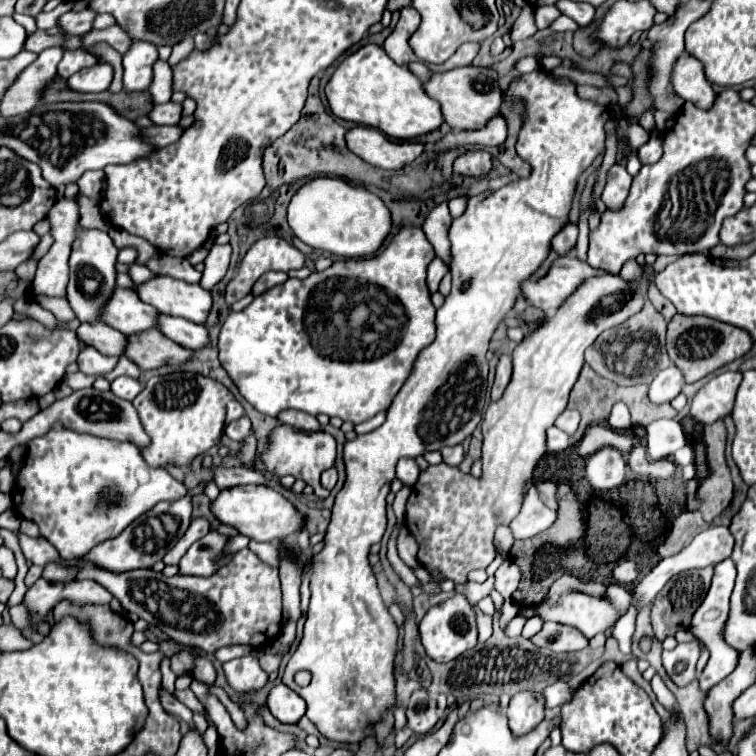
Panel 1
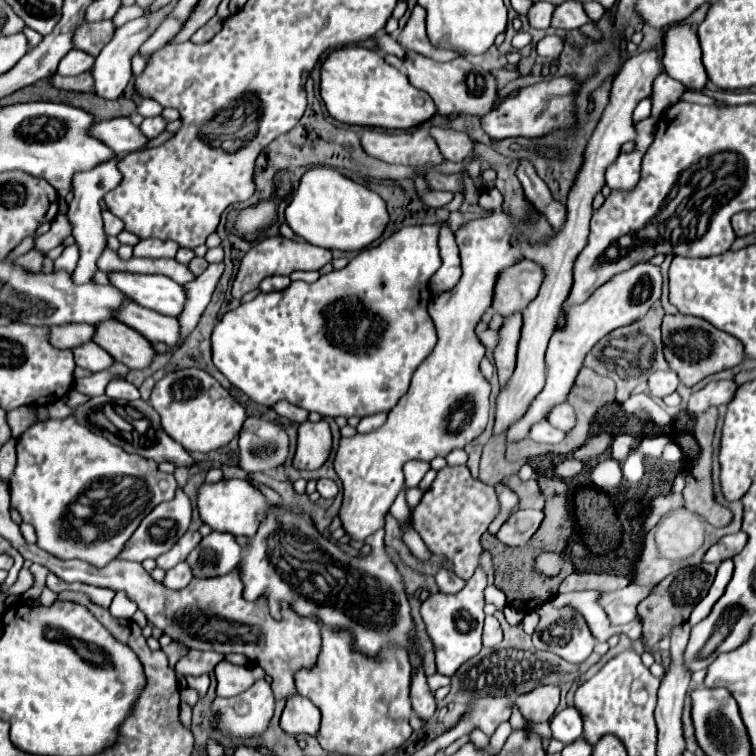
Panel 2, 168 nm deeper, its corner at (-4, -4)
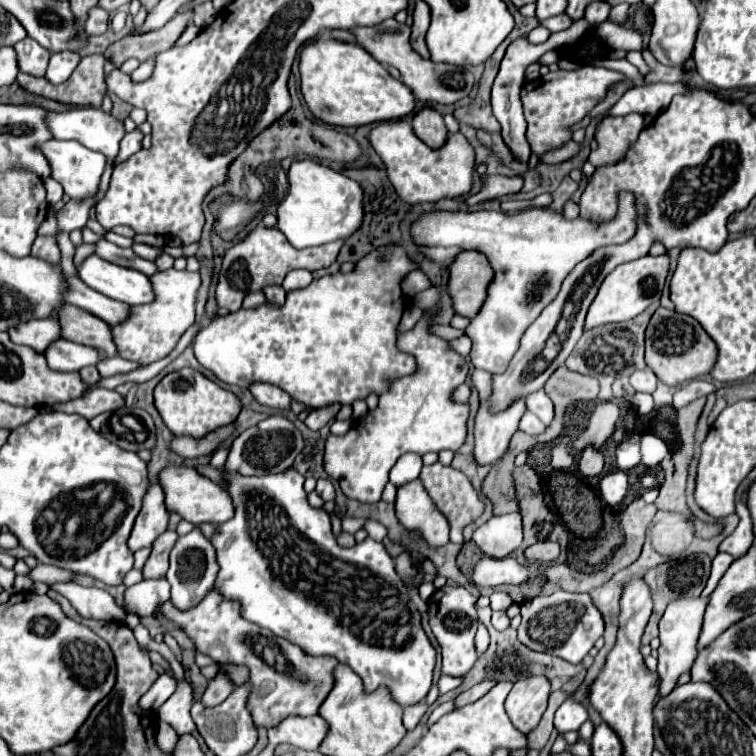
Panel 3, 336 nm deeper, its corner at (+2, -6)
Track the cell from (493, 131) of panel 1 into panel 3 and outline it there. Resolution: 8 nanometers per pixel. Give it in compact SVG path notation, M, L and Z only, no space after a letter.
M580 66L576 70L558 70L536 80L530 80L522 88L524 116L528 122L526 138L536 156L544 154L550 148L556 148L572 138L570 126L580 122L598 102L602 102L608 90L620 82L628 80L622 72L598 68L598 66Z

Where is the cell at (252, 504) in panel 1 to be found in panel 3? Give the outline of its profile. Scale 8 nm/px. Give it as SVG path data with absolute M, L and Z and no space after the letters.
M166 466L160 474L158 474L158 482L164 490L164 502L168 512L176 512L180 514L184 520L196 524L202 522L210 522L210 524L220 524L226 522L234 516L234 506L230 500L230 494L226 490L222 490L216 482L200 476L194 468L188 466Z

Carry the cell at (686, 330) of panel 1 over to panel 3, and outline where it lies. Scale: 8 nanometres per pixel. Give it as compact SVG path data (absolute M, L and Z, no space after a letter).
M658 308L646 328L646 366L668 386L678 386L710 372L716 362L716 344L706 330L690 316Z

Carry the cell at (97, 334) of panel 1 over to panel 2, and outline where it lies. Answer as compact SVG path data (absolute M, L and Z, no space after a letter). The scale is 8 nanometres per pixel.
M90 324L52 326L52 330L50 330L50 342L56 348L78 348L84 342L92 342L94 334L96 334L96 328L90 326Z

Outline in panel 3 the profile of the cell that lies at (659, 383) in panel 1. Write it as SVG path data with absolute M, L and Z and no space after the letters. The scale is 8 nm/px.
M635 368L632 376L630 376L630 384L632 384L632 388L636 392L648 392L648 394L652 394L656 390L658 378L654 376L654 372L650 368L644 368L642 370Z

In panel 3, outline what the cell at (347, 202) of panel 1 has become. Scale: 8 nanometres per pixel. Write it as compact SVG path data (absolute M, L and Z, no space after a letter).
M294 160L288 170L288 194L278 206L278 228L294 248L322 246L348 238L362 224L362 188L342 172L336 172L316 160Z

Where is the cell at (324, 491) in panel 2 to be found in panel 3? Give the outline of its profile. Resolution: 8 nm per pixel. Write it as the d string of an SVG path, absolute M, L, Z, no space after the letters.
M318 480L318 486L316 486L316 492L322 496L322 500L334 500L336 492L334 492L334 486L330 480Z

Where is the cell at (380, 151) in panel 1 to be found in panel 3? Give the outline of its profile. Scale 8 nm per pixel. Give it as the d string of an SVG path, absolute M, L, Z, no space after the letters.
M404 116L398 120L380 122L376 128L372 128L368 140L376 150L376 154L382 158L386 170L390 172L390 182L394 190L404 202L408 204L438 202L442 198L456 198L470 194L476 154L472 144L464 138L462 132L448 134L446 144L438 150L432 150L420 138L416 138L410 126L410 118Z

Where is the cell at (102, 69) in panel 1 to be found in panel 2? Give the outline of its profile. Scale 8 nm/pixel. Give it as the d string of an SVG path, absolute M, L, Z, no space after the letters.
M170 2L168 6L164 6L164 8L156 10L156 12L152 12L148 18L130 20L128 24L124 24L122 28L116 30L114 38L102 48L100 56L96 58L96 64L94 64L92 70L90 70L90 74L92 74L92 78L94 78L94 92L96 92L96 94L100 94L102 98L108 98L108 100L116 100L116 98L124 92L126 84L128 84L130 78L132 78L132 68L130 68L132 56L134 56L134 54L138 52L138 48L150 38L150 34L158 28L158 24L160 24L160 22L164 20L164 16L172 10L172 6L174 6L174 2Z

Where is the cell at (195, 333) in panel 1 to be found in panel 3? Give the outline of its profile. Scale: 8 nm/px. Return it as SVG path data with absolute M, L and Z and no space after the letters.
M64 274L64 278L66 278L66 284L68 284L66 294L64 294L64 302L76 304L76 306L88 310L90 314L102 318L106 324L120 324L120 322L126 320L126 316L128 316L126 304L102 296L100 292L92 290L90 286L86 286L76 276Z

